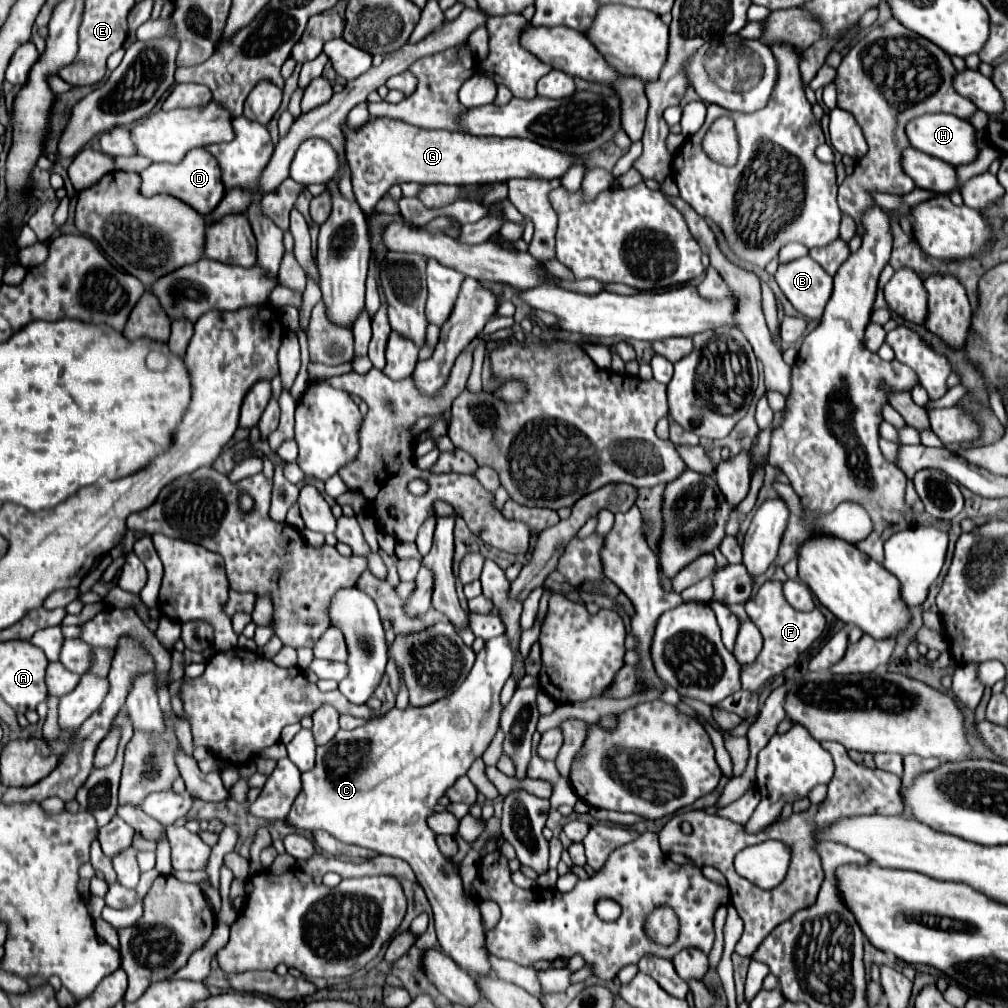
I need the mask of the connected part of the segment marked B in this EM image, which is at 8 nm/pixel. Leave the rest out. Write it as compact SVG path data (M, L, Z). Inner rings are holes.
M800 257L780 265L776 283L798 313L816 321L822 319L832 295L832 277L812 257Z

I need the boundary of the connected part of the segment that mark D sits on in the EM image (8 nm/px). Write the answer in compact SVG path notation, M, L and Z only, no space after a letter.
M192 149L184 163L172 165L172 163L152 163L148 169L144 169L140 173L142 177L142 193L146 197L158 195L158 193L170 193L178 199L182 199L184 203L188 203L190 207L194 207L196 211L200 211L200 215L210 215L216 209L216 203L220 203L220 199L224 197L224 185L220 179L220 165L216 163L216 159L212 159L212 155L208 155L206 149Z

